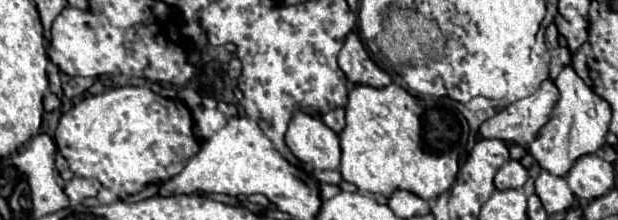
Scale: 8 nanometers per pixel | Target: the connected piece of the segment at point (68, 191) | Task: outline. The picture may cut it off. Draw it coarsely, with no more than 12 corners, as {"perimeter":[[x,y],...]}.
{"perimeter":[[72,178],[64,184],[70,204],[98,196],[96,180]]}

